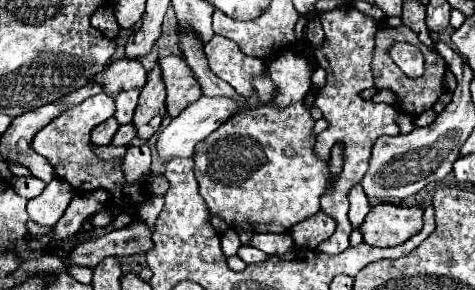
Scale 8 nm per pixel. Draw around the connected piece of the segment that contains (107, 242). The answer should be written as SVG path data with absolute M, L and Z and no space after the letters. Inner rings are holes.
M136 217L128 227L114 229L102 237L88 239L72 249L68 261L80 267L96 267L104 257L124 257L134 253L146 253L152 247L150 227Z

